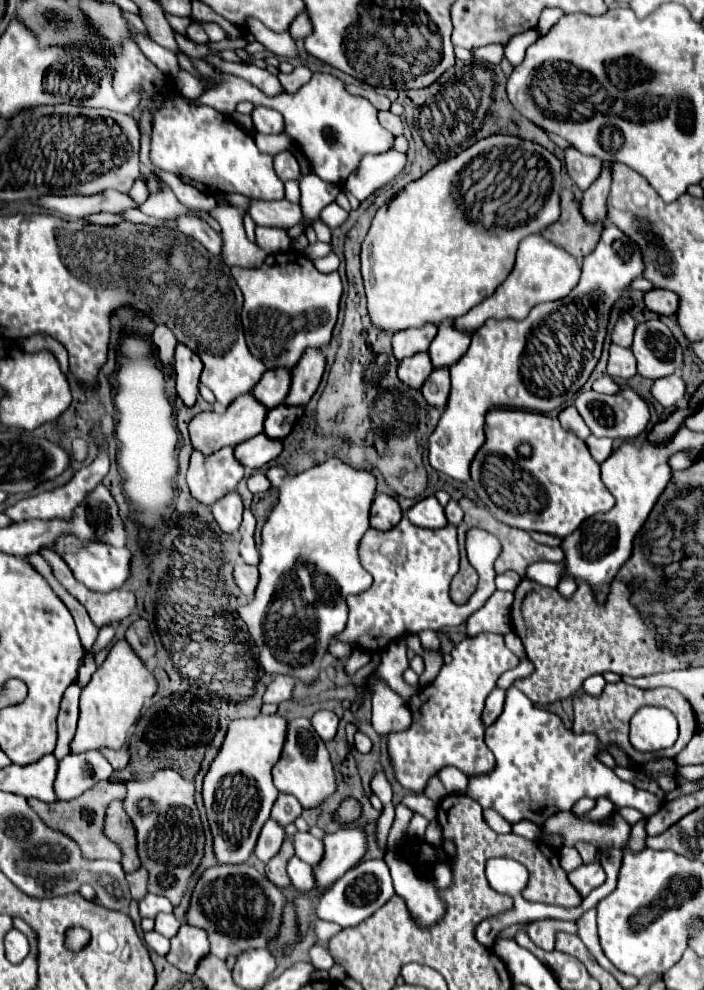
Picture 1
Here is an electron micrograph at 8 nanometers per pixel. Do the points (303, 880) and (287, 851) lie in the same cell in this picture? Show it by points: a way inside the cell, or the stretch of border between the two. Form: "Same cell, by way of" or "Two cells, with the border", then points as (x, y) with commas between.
Two cells, with the border (291, 886), (291, 881), (286, 871), (286, 865), (289, 863), (289, 860), (293, 856), (295, 856)

